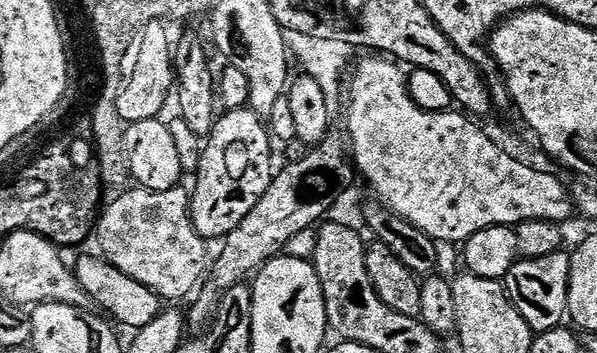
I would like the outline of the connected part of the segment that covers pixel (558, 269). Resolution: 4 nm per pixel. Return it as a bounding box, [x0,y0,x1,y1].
[505,251,571,334]

